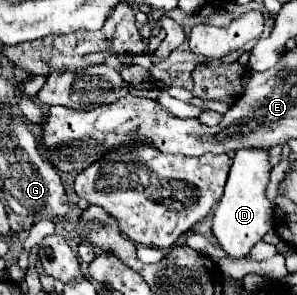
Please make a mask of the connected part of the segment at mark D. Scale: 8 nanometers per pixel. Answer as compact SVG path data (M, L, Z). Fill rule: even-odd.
M239 150L233 158L225 192L213 212L211 232L217 238L217 244L231 258L245 258L251 252L251 248L259 240L263 240L263 236L269 230L273 230L273 204L265 198L265 186L269 182L271 172L267 160L267 150Z

